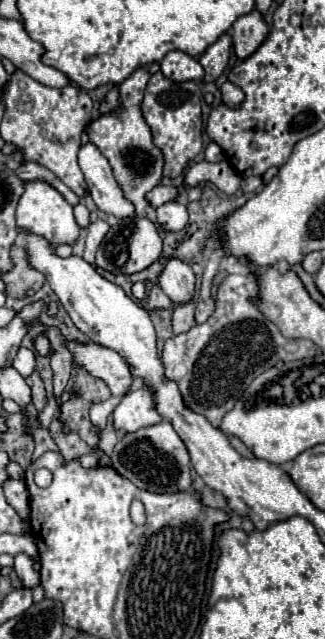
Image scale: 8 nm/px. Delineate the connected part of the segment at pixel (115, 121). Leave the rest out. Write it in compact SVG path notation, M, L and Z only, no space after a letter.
M137 68L119 86L119 92L121 92L121 108L117 112L111 112L111 114L105 114L105 116L93 120L91 122L91 130L89 130L89 140L109 160L111 170L113 170L119 186L125 192L125 198L129 198L135 204L137 216L145 216L145 218L149 218L149 220L155 222L155 210L147 202L145 194L149 190L153 190L157 184L161 184L161 178L163 178L163 154L153 144L151 130L145 124L145 120L141 116L141 110L139 110L139 104L143 100L143 90L145 90L149 78L151 78L149 70Z

